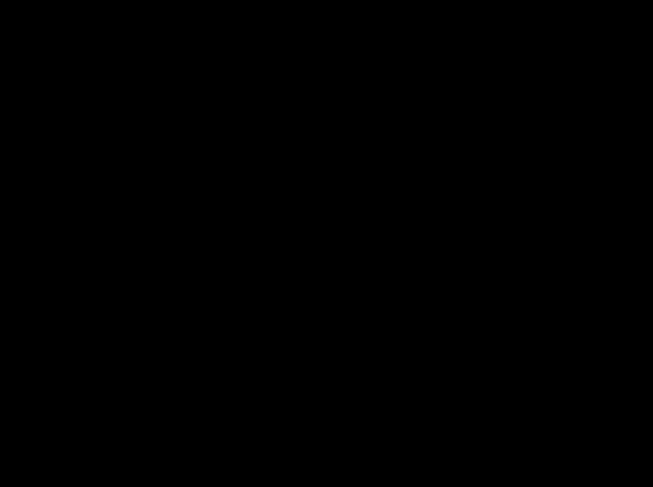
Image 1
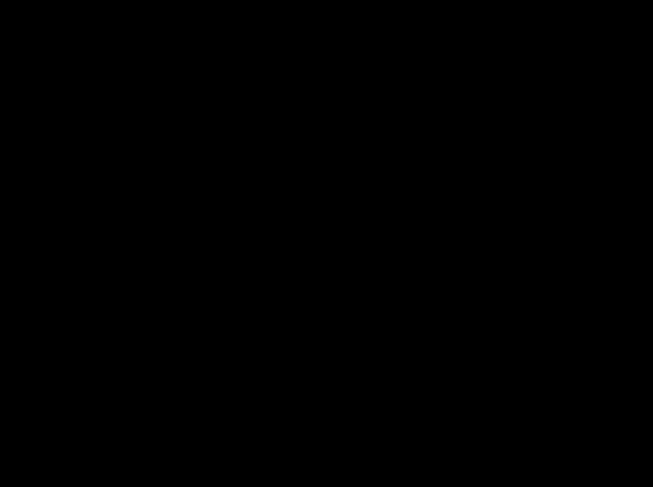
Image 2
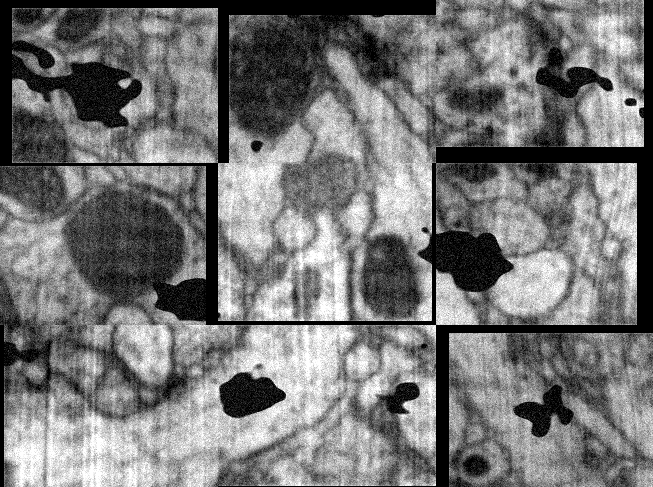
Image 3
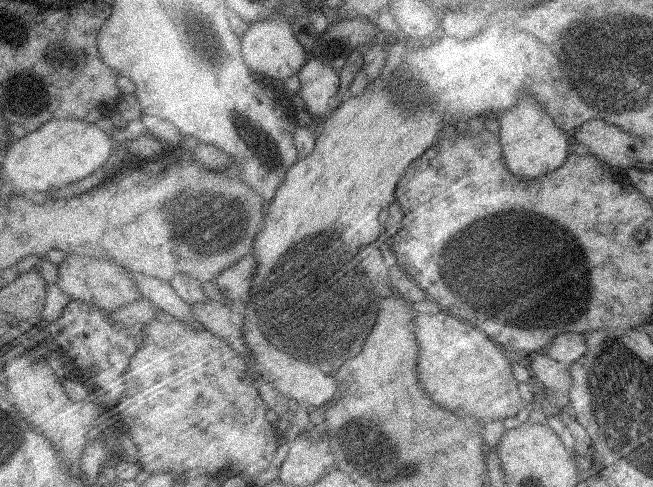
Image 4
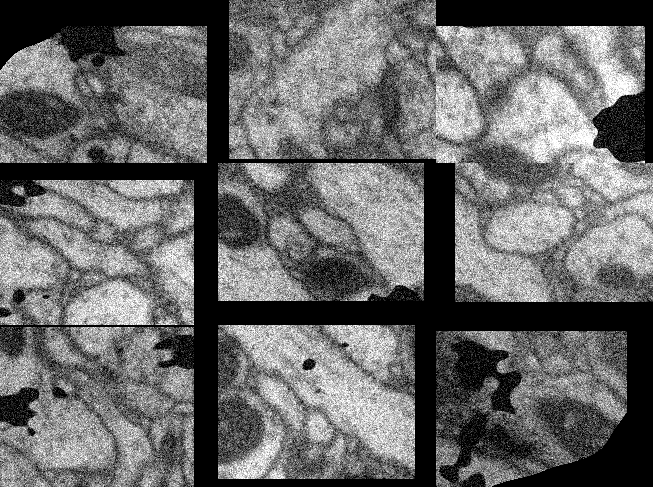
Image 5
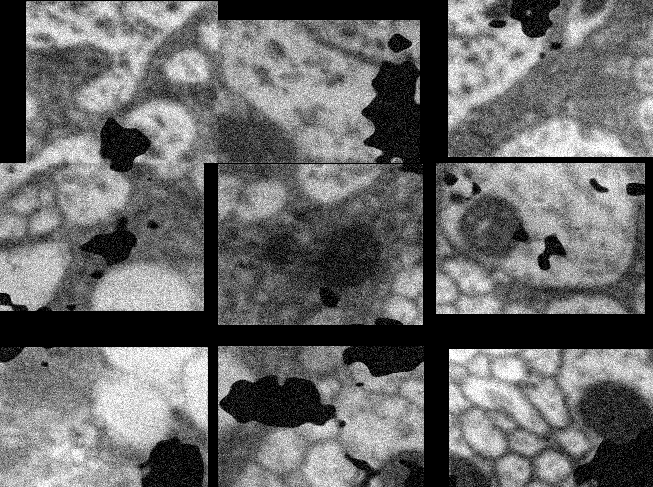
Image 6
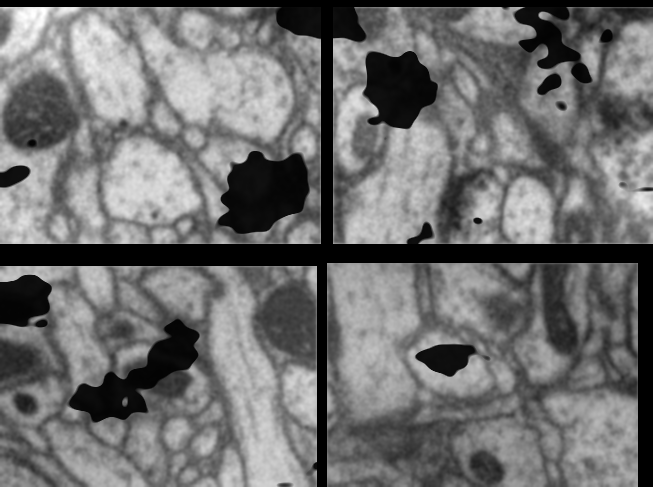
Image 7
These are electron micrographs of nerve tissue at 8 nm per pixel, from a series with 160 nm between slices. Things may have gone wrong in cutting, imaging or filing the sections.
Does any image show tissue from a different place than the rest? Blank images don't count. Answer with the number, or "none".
6

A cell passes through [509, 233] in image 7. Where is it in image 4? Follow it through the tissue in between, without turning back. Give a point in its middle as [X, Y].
[534, 147]

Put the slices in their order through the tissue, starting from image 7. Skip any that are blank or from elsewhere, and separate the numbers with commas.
7, 5, 3, 4

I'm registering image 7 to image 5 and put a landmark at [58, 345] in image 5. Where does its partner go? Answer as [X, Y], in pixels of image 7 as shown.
[63, 172]

